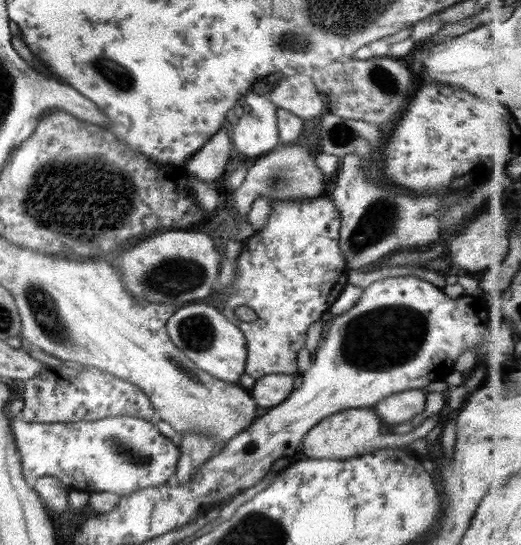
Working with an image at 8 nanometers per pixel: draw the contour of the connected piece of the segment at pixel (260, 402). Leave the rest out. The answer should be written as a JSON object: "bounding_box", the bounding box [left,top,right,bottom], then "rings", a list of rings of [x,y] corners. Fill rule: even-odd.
{"bounding_box":[248,374,294,411],"rings":[[[266,374],[255,379],[248,390],[260,410],[264,411],[282,404],[284,399],[288,398],[294,389],[293,379],[293,374]]]}

